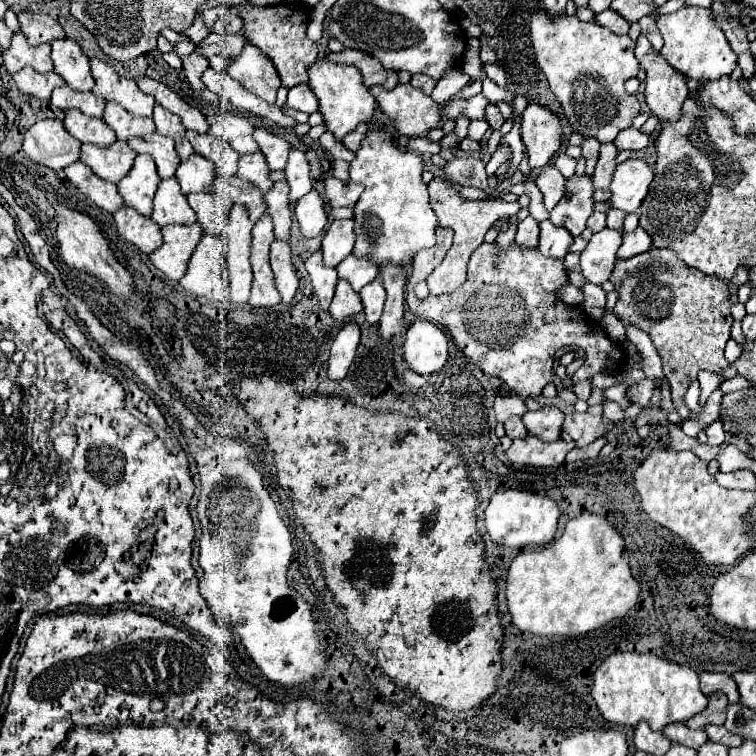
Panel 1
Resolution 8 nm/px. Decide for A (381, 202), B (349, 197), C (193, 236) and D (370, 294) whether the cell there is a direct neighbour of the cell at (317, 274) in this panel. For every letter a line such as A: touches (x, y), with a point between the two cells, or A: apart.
A: apart
B: apart
C: apart
D: apart

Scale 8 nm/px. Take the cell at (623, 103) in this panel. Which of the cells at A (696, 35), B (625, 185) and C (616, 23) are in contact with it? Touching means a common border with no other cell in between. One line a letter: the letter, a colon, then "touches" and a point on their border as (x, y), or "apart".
A: apart
B: apart
C: touches (609, 29)

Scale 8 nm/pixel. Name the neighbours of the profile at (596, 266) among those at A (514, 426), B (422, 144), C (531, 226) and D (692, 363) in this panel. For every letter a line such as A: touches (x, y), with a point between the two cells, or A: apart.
A: apart
B: apart
C: apart
D: touches (612, 269)

